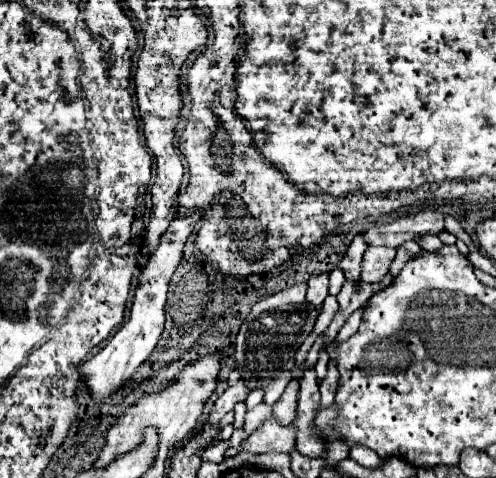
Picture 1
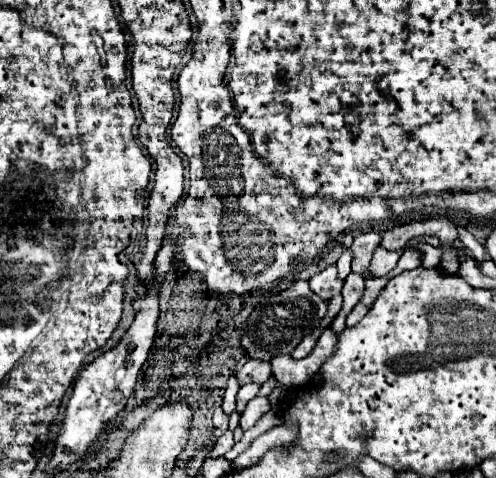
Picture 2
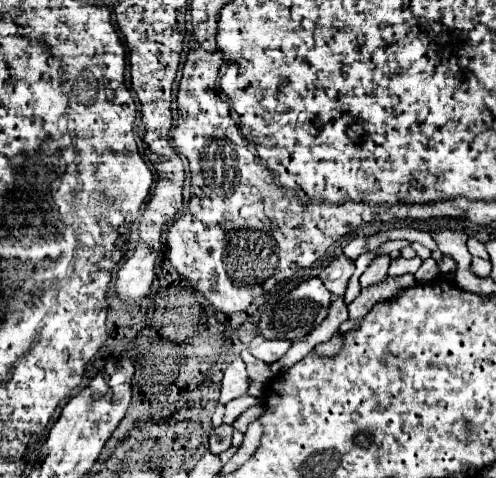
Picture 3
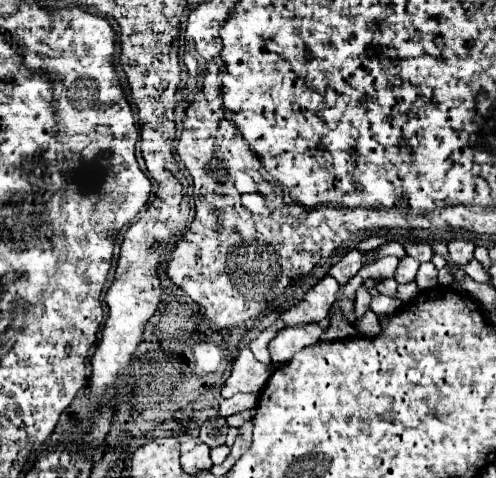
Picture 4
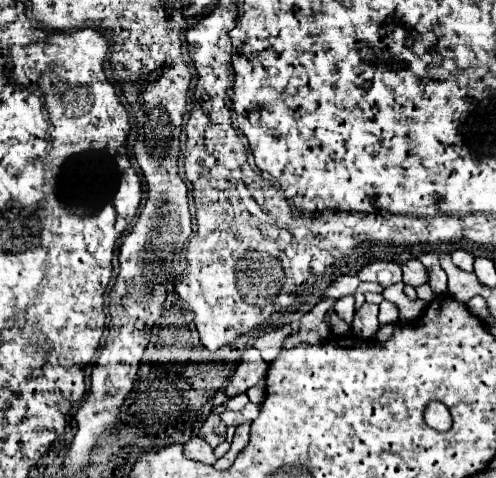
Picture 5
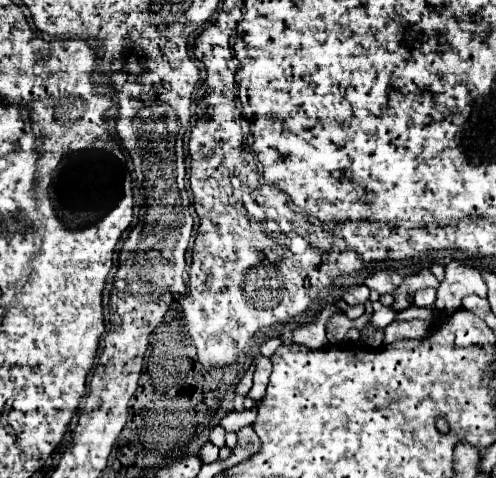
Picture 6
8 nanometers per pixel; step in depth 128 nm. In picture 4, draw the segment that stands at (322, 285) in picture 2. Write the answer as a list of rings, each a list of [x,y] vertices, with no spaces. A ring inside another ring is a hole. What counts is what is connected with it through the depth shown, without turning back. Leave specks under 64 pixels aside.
[[[350,250],[336,266],[330,268],[330,276],[334,276],[342,286],[352,278],[356,276],[356,272],[364,266],[364,260],[366,260],[366,254],[368,252],[360,252],[360,250]]]

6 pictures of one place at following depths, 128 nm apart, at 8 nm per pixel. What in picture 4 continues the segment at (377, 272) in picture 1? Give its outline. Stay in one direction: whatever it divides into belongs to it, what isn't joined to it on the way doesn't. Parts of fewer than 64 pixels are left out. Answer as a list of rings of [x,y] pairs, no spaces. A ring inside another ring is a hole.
[[[404,256],[398,264],[398,270],[396,270],[396,282],[398,284],[408,284],[408,282],[414,282],[416,280],[416,272],[418,272],[418,262],[410,256]]]

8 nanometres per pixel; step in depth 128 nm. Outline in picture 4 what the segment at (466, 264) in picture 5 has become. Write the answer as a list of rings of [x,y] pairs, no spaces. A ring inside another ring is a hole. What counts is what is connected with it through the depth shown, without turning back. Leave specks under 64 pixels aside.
[[[454,240],[448,244],[448,252],[456,264],[468,264],[472,260],[474,252],[474,242],[470,240]]]

